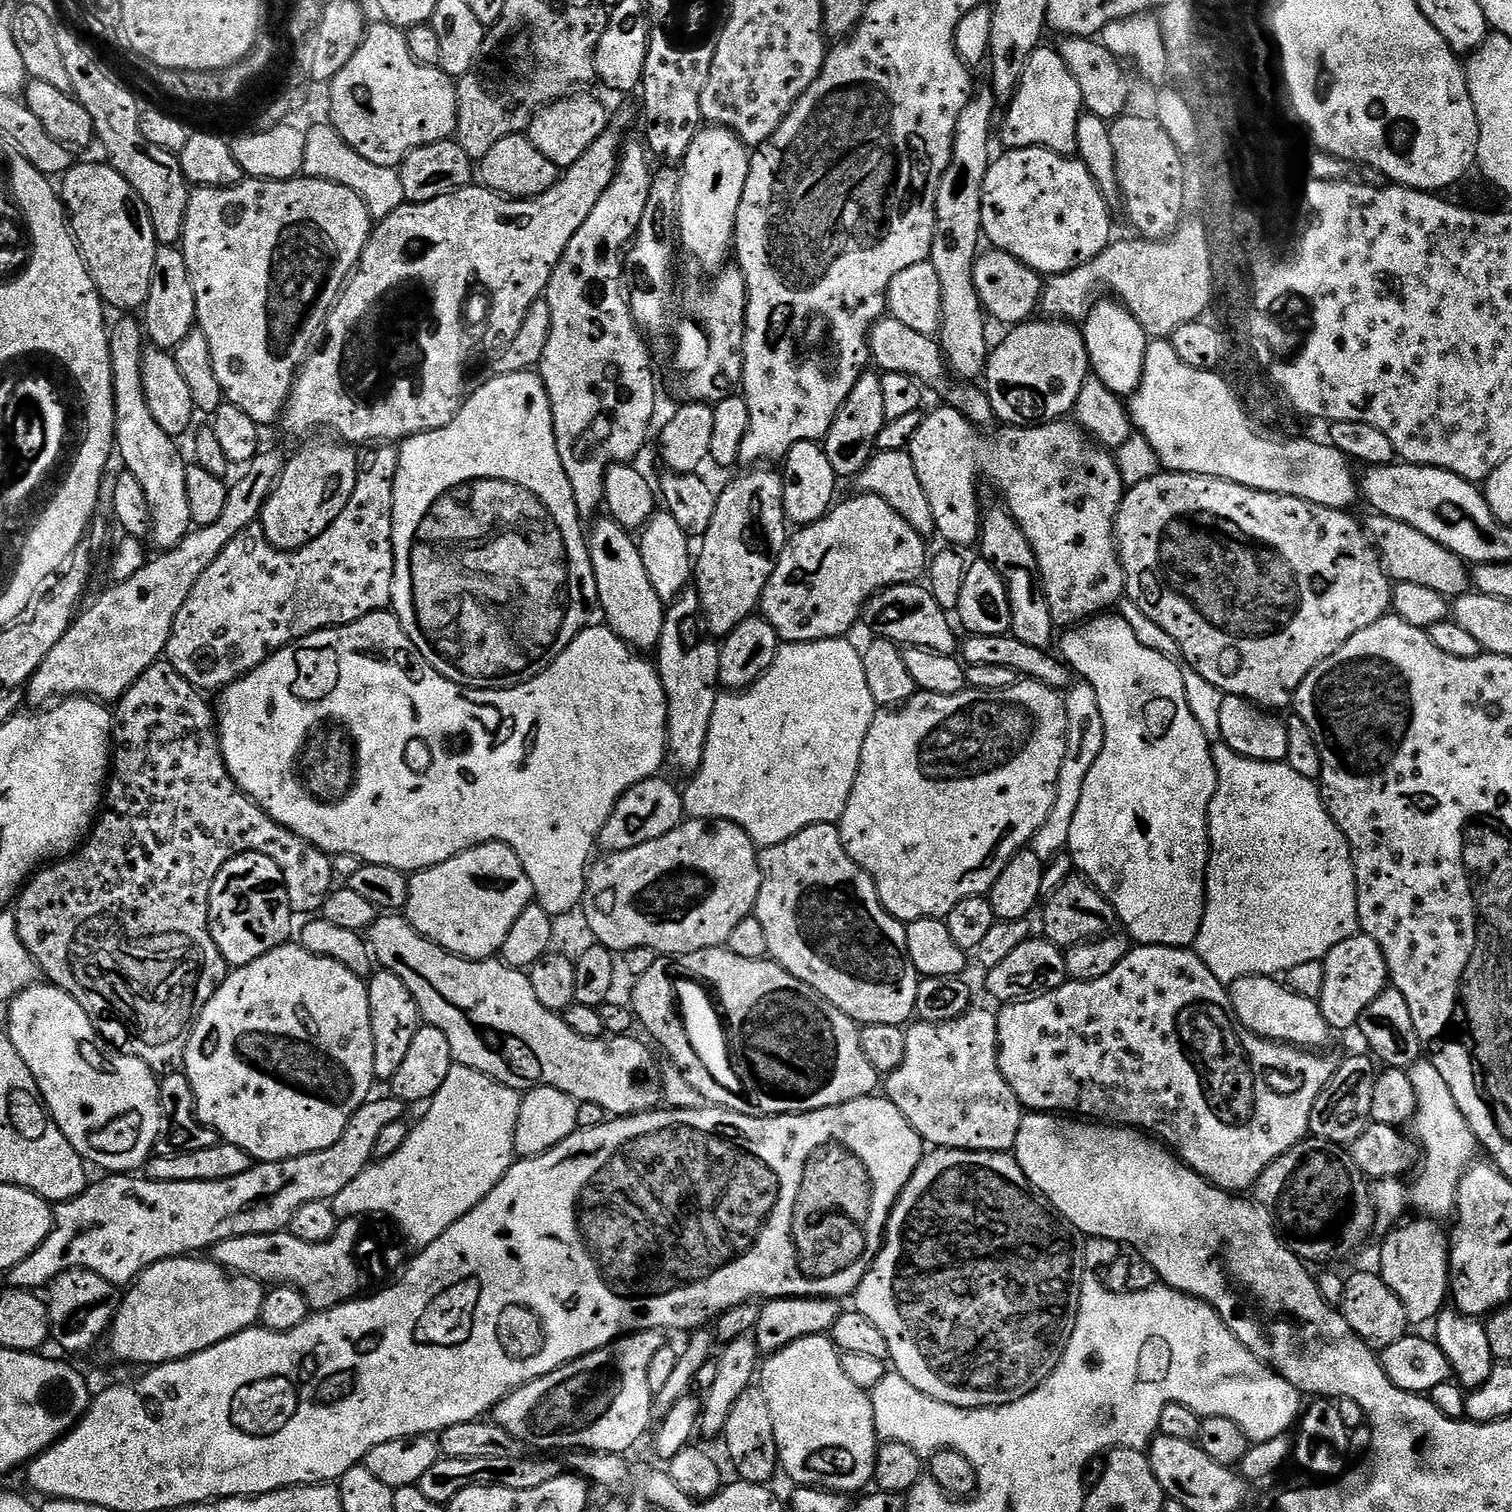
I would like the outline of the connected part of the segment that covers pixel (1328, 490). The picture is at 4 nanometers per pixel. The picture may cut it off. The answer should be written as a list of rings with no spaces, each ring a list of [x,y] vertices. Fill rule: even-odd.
[[[1152,338],[1148,341],[1146,360],[1142,366],[1142,378],[1130,397],[1130,415],[1133,429],[1154,446],[1161,465],[1169,472],[1190,472],[1193,476],[1213,476],[1290,498],[1302,498],[1311,504],[1327,508],[1351,509],[1358,500],[1358,476],[1352,473],[1353,465],[1348,457],[1331,443],[1315,444],[1312,440],[1271,440],[1252,432],[1253,421],[1240,405],[1240,399],[1220,377],[1219,371],[1203,372],[1186,366],[1178,354],[1174,354],[1171,339]]]

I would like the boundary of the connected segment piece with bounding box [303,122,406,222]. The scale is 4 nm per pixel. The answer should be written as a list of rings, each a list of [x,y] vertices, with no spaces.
[[[324,122],[324,124],[314,125],[312,129],[304,132],[304,137],[306,138],[306,154],[304,155],[303,175],[307,179],[338,182],[342,186],[354,190],[354,194],[358,194],[358,198],[362,198],[362,202],[366,202],[368,213],[376,222],[392,216],[394,210],[398,210],[406,203],[402,194],[402,178],[399,171],[386,166],[378,166],[376,163],[362,158],[362,154],[358,154],[358,150],[351,148],[331,123]]]

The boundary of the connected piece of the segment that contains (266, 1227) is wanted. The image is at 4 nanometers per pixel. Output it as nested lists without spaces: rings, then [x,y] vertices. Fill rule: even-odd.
[[[369,1099],[354,1113],[346,1130],[342,1130],[342,1138],[338,1138],[334,1146],[273,1164],[257,1163],[246,1170],[246,1174],[238,1174],[238,1178],[226,1178],[222,1182],[158,1182],[147,1178],[139,1180],[136,1174],[105,1175],[105,1180],[97,1184],[96,1181],[89,1183],[80,1196],[55,1205],[50,1234],[42,1246],[30,1254],[30,1258],[18,1262],[18,1266],[7,1273],[7,1283],[14,1288],[44,1290],[58,1274],[85,1268],[94,1274],[102,1274],[106,1282],[128,1286],[147,1268],[163,1260],[203,1253],[200,1252],[203,1248],[204,1251],[211,1249],[213,1244],[226,1238],[285,1231],[303,1204],[331,1201],[338,1190],[343,1190],[351,1180],[358,1178],[358,1174],[362,1174],[364,1167],[373,1159],[372,1151],[374,1142],[378,1142],[378,1134],[382,1134],[382,1129],[390,1126],[390,1122],[405,1115],[406,1105],[401,1100],[376,1099]]]

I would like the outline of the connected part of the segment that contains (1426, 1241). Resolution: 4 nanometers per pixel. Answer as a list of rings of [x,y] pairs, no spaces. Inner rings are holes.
[[[1411,1218],[1397,1223],[1380,1248],[1380,1277],[1398,1294],[1409,1325],[1435,1321],[1450,1300],[1450,1236],[1432,1218]]]

